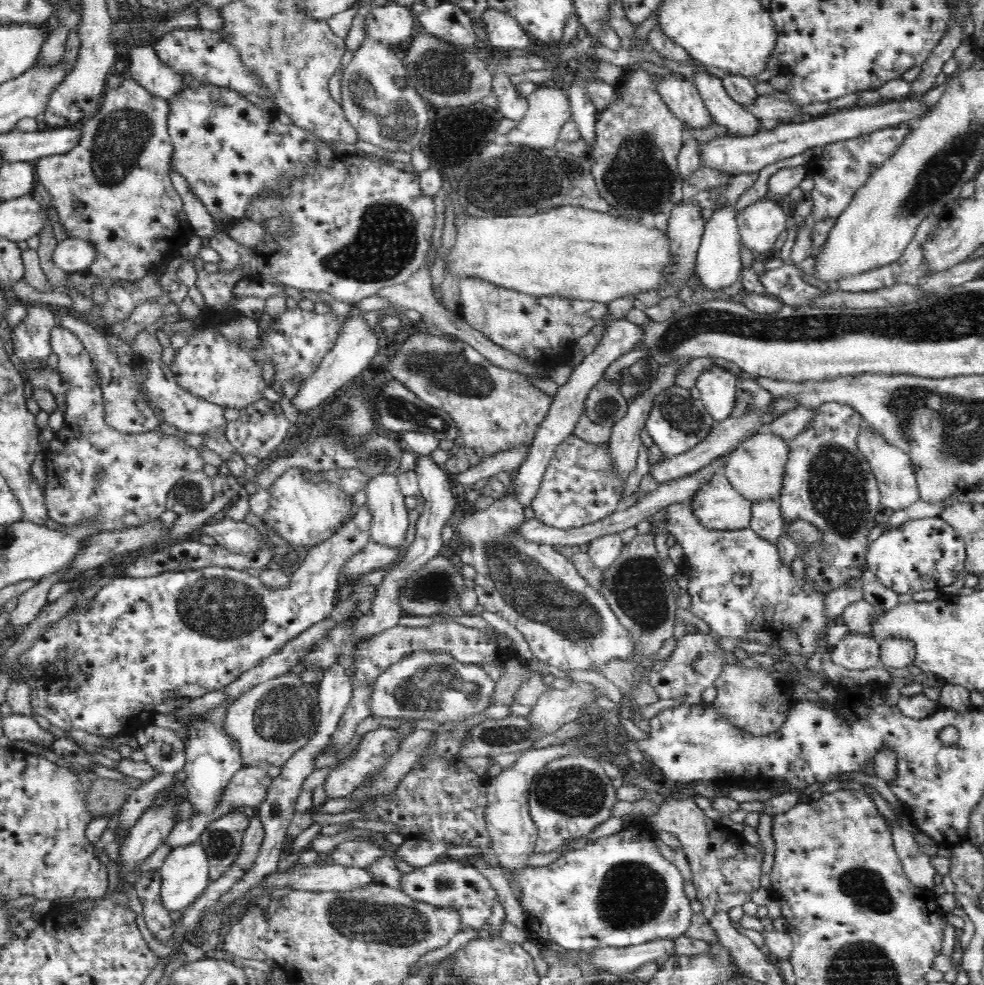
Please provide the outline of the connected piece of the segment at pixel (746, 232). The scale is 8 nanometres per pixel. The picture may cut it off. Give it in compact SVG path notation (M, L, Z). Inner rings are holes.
M760 199L742 209L737 215L741 245L746 244L753 254L765 260L775 253L774 242L786 227L784 209L770 199Z

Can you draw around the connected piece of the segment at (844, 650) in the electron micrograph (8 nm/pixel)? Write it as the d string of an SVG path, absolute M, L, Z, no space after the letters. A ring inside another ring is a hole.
M848 632L833 647L831 660L848 670L866 670L880 666L880 643L874 637Z

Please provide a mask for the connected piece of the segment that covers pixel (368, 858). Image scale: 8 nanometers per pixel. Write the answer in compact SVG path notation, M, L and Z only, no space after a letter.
M350 840L338 844L337 848L331 852L329 862L368 869L378 860L382 860L384 856L386 856L386 852L370 841Z

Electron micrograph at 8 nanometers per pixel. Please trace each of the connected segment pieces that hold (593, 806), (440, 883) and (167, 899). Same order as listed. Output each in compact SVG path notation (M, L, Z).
M589 755L567 756L549 762L536 773L529 790L530 813L538 832L536 854L550 853L592 833L600 824L612 818L612 806L618 802L616 788L597 758Z
M442 860L418 867L402 878L402 891L415 901L422 901L432 906L450 907L458 911L461 924L468 924L469 928L480 930L487 924L492 914L492 904L497 897L492 884L468 860Z
M196 842L171 849L160 870L162 900L165 907L172 912L187 909L210 886L212 881L209 873L208 855L202 843Z

